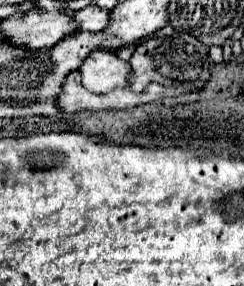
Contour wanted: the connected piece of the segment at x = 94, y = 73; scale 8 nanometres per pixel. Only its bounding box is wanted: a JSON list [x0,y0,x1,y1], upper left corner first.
[80,51,130,93]

